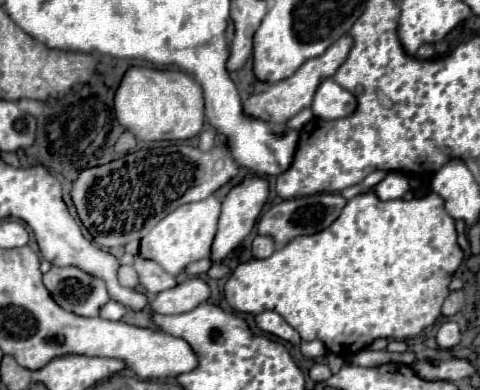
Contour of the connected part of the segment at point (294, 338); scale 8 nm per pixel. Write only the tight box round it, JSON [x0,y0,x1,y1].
[256,311,300,345]

